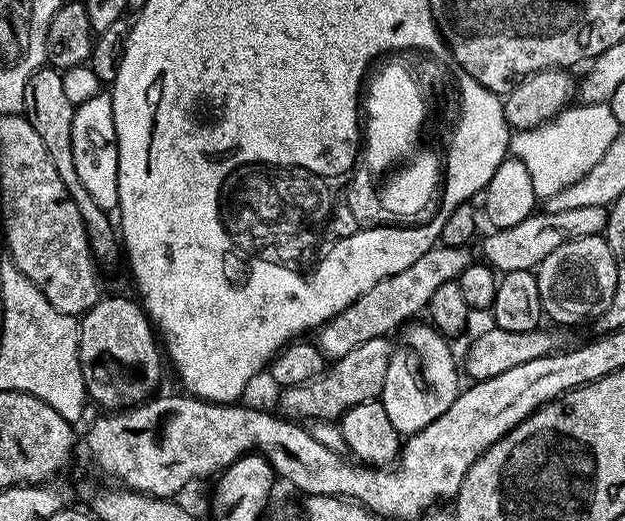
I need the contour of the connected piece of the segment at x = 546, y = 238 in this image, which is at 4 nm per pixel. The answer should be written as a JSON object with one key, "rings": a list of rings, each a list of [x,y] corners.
{"rings":[[[587,205],[580,209],[566,209],[559,213],[540,211],[529,217],[519,225],[491,230],[490,235],[482,241],[481,258],[497,272],[527,271],[537,268],[544,257],[548,257],[553,249],[568,240],[580,237],[602,235],[606,230],[607,208],[600,205]]]}

